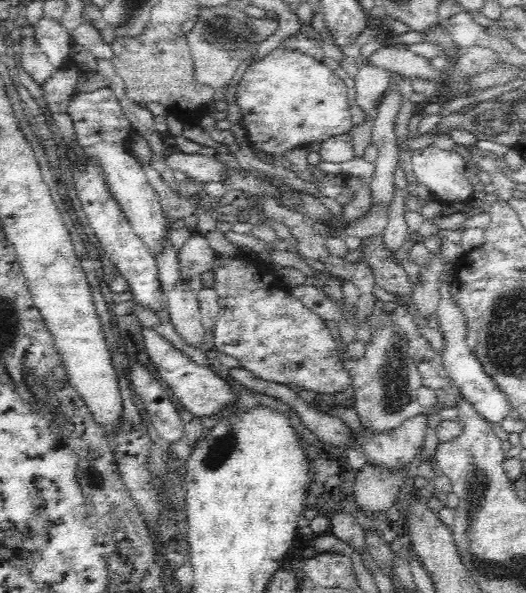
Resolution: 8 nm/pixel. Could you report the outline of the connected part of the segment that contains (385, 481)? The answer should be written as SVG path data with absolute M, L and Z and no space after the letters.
M365 463L357 470L353 486L357 508L367 516L387 512L396 503L400 488L407 481L406 471L389 474L378 466Z

